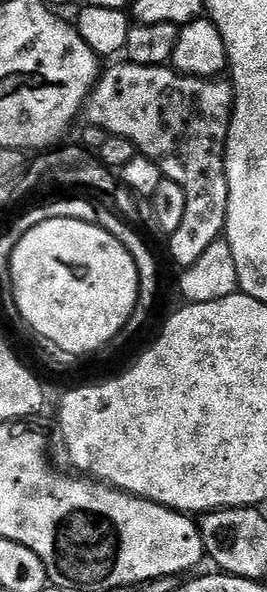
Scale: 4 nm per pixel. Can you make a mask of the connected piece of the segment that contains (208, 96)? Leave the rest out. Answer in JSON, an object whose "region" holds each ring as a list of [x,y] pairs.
{"region":[[[123,63],[124,65],[112,65],[101,72],[95,89],[88,97],[86,102],[86,117],[88,113],[88,121],[92,125],[97,125],[100,129],[105,129],[105,134],[121,137],[122,139],[130,139],[132,146],[136,148],[137,154],[146,159],[150,159],[160,168],[161,174],[169,177],[174,183],[178,183],[178,187],[182,187],[182,195],[186,195],[186,211],[182,215],[182,223],[178,223],[178,231],[174,231],[167,238],[168,253],[172,256],[172,261],[179,267],[187,267],[193,265],[202,257],[206,247],[210,247],[210,243],[221,240],[222,234],[225,232],[228,224],[228,180],[226,179],[226,171],[224,167],[224,148],[228,142],[228,122],[230,120],[230,110],[232,107],[232,98],[234,90],[227,80],[209,79],[207,77],[185,77],[182,73],[177,73],[175,69],[164,63],[154,65],[133,65],[131,63]]]}

